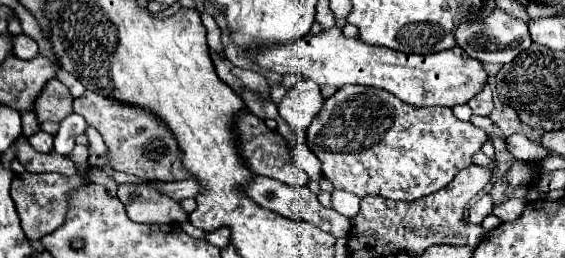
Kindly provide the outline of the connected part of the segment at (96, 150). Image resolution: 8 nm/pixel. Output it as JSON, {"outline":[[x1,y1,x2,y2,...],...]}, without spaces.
{"outline":[[87,126,87,130,85,130,85,136,89,138,89,164,92,167,101,167,107,165,107,147,103,146,101,134,99,134,95,128]]}

